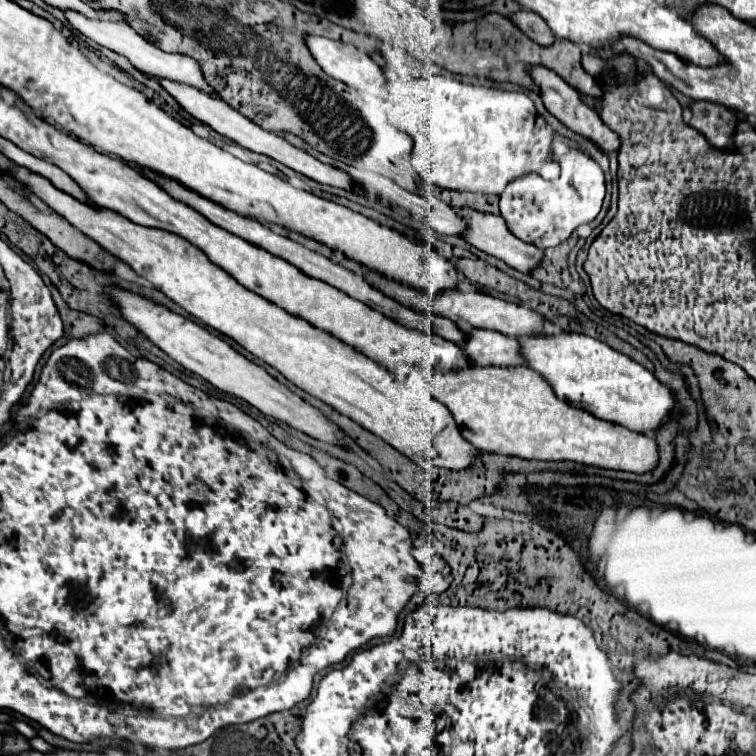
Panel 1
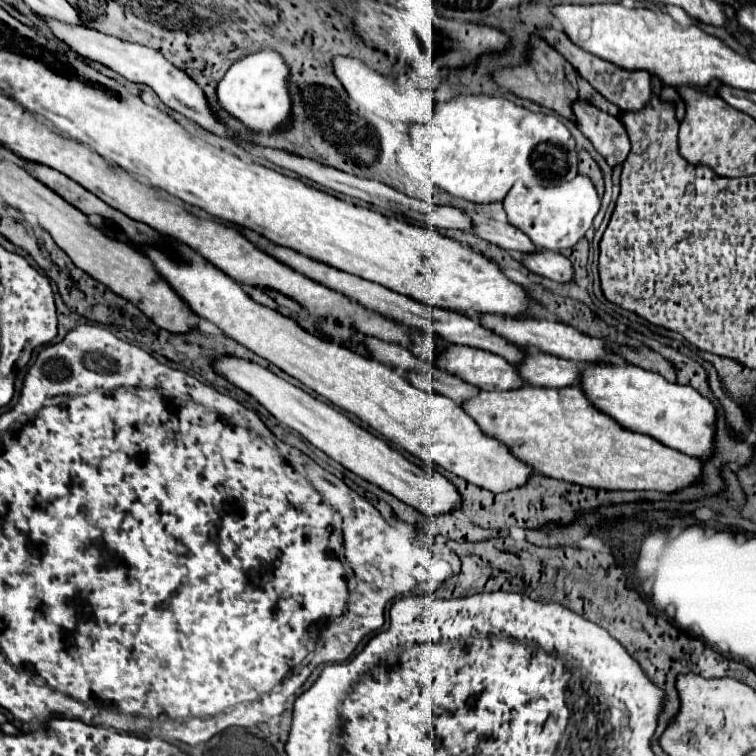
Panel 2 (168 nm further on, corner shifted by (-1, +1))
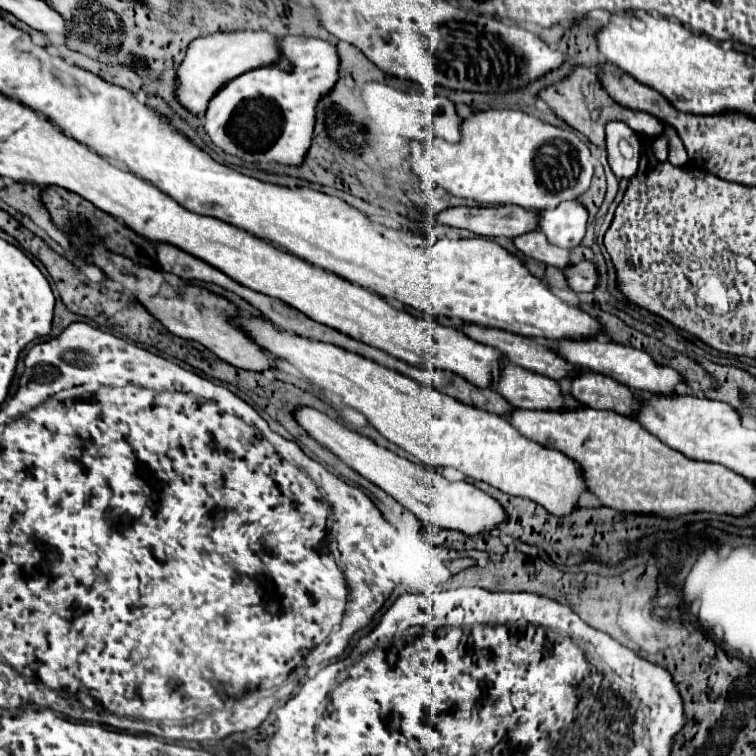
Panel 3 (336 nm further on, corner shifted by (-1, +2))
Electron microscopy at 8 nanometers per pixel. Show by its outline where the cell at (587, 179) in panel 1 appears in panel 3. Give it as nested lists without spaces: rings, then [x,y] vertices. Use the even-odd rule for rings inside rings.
[[[565,201],[553,211],[539,211],[539,217],[541,217],[539,227],[551,243],[569,249],[581,245],[587,225],[587,211],[581,203]]]

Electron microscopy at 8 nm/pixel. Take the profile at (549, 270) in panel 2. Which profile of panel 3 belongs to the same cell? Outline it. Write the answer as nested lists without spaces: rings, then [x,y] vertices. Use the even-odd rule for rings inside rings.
[[[581,261],[581,263],[575,263],[571,265],[569,269],[565,269],[567,273],[567,281],[569,281],[569,287],[573,291],[587,291],[587,293],[593,293],[599,285],[599,273],[597,273],[597,267],[591,263],[591,261]]]

